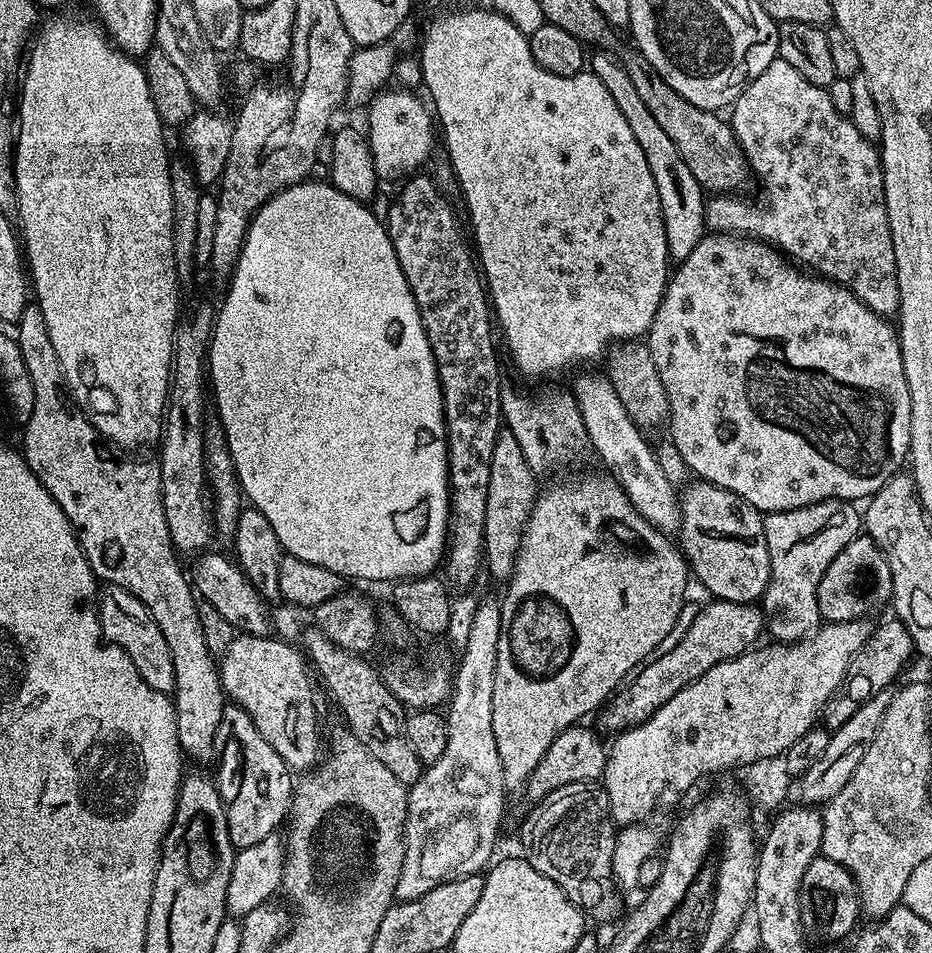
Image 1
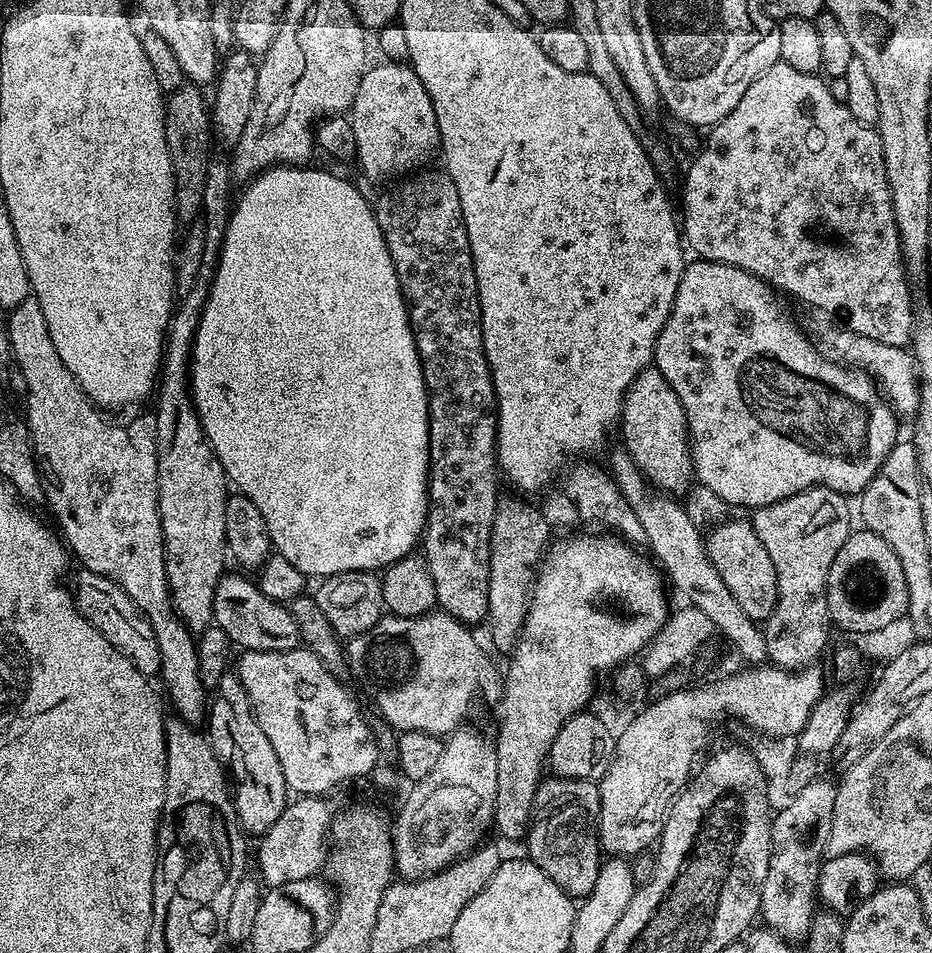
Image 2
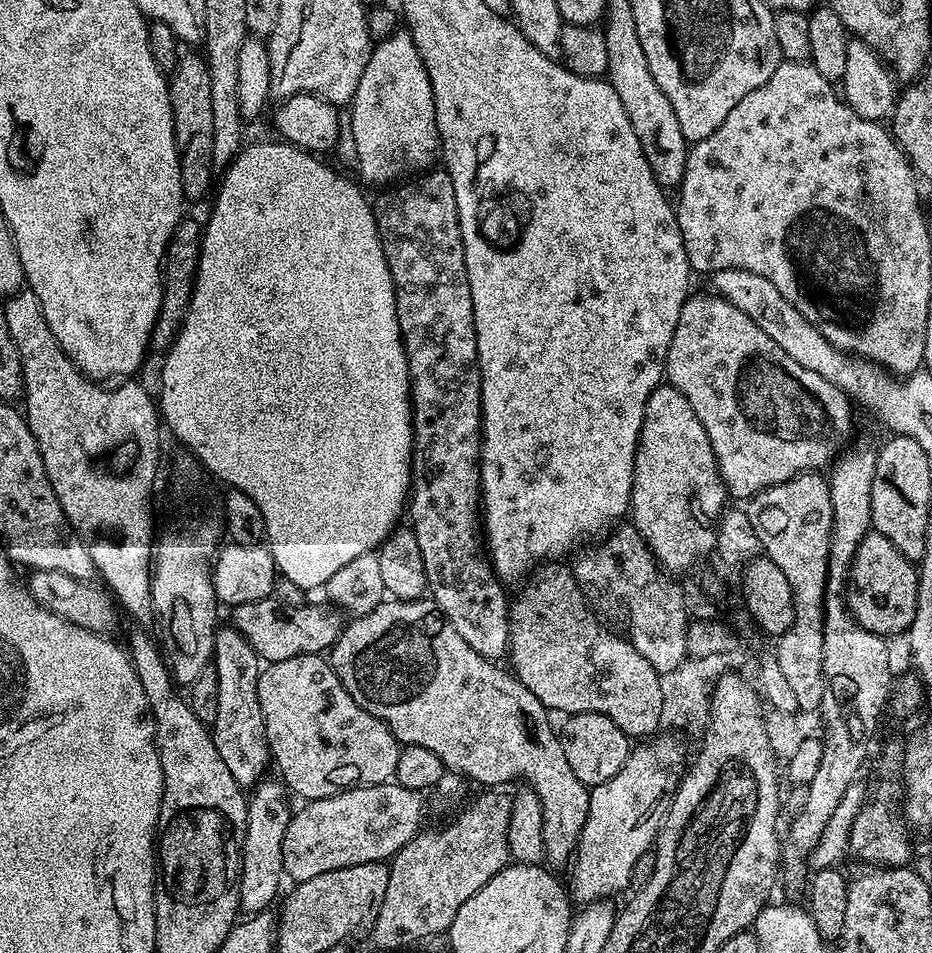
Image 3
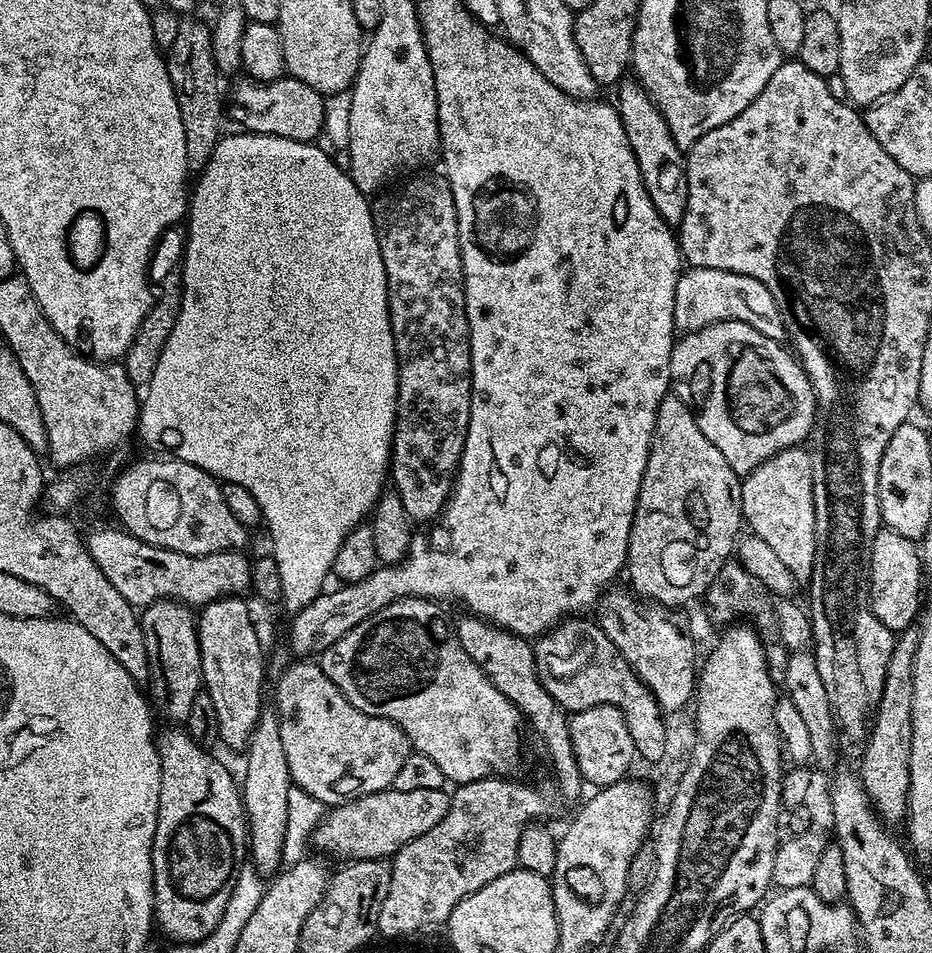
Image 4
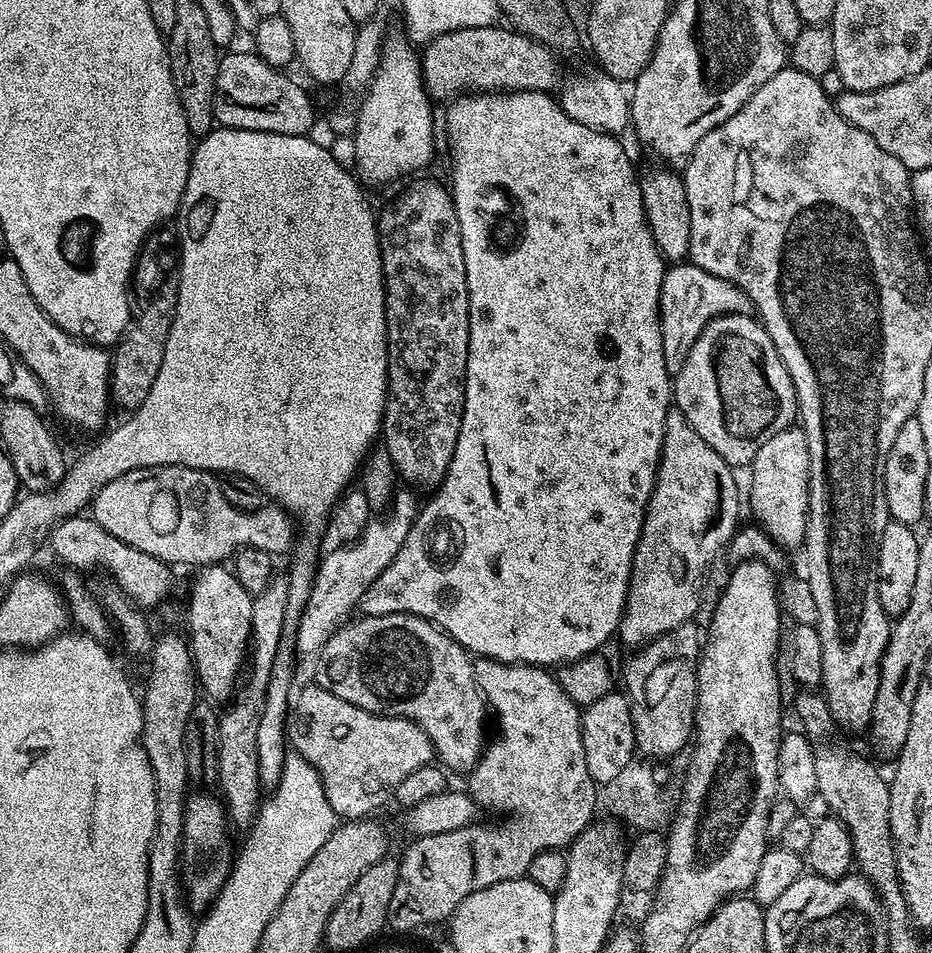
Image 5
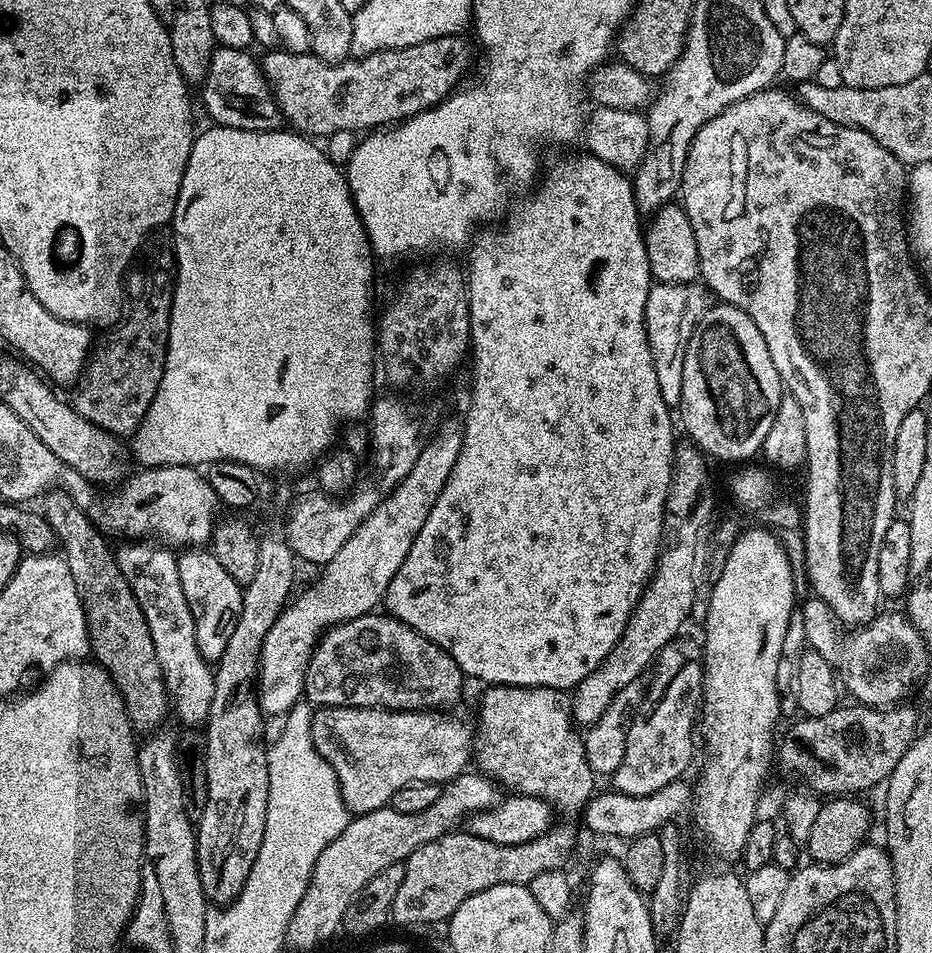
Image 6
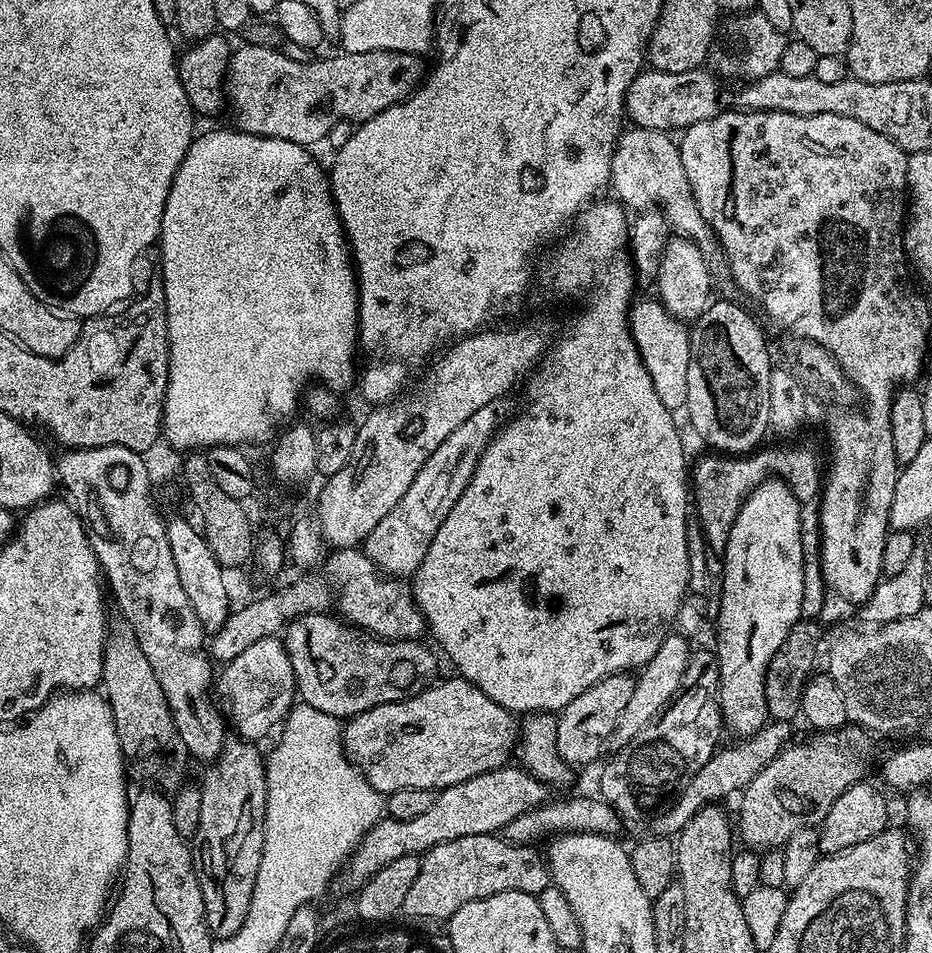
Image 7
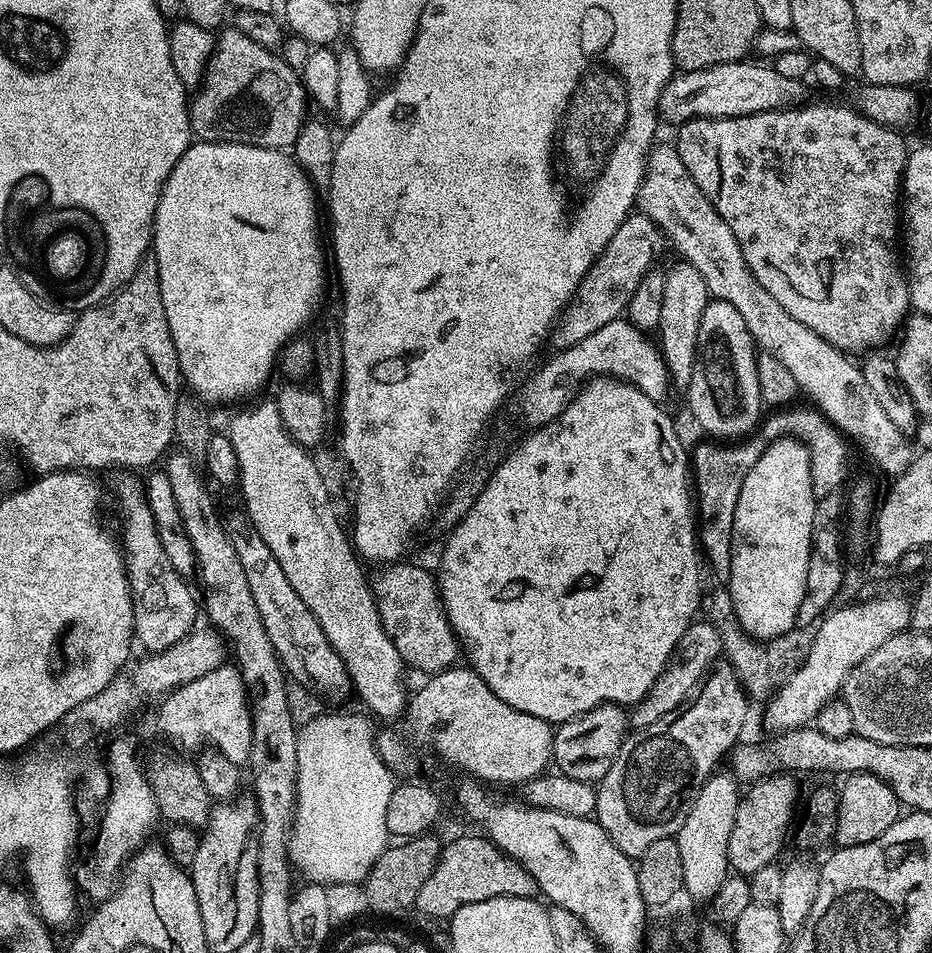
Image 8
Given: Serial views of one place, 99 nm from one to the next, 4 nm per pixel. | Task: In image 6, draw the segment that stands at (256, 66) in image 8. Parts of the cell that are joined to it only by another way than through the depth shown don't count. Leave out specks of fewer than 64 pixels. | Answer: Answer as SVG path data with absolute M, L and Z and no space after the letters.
M463 35L439 36L430 38L430 42L418 42L418 46L409 48L387 48L369 56L349 58L341 64L327 64L313 56L311 51L286 52L268 50L262 56L264 81L272 92L280 115L288 120L297 133L309 138L326 138L338 130L350 130L357 134L365 130L376 130L381 126L392 126L409 116L417 116L427 108L442 103L461 87L464 75L468 72L468 63L472 60L472 52L464 41Z

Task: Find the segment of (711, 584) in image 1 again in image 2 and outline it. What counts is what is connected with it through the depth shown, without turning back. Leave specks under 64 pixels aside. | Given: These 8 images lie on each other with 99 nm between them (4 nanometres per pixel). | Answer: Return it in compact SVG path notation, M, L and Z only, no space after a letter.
M751 519L724 520L719 524L720 521L706 536L710 562L714 562L714 570L722 574L722 582L726 582L738 606L742 606L752 620L767 622L778 602L778 574L774 562L770 562L770 554L766 554L766 546L762 546L762 538L758 538Z

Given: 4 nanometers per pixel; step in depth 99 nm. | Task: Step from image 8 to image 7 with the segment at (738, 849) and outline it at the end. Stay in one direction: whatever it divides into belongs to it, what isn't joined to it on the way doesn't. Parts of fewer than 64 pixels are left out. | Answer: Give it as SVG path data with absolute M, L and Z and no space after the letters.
M845 726L835 732L821 732L813 740L789 743L739 793L738 836L752 850L780 850L797 830L816 828L830 806L850 786L865 779L869 733L859 726Z

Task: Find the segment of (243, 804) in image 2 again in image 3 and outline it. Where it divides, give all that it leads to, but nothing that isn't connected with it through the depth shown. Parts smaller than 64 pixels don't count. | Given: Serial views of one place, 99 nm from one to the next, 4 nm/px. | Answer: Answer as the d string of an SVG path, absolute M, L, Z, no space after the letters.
M220 626L212 640L211 663L218 674L218 710L215 722L210 725L212 741L218 746L222 762L226 762L226 770L234 774L234 782L248 790L265 775L264 763L267 765L270 760L262 706L258 706L262 661L237 628Z

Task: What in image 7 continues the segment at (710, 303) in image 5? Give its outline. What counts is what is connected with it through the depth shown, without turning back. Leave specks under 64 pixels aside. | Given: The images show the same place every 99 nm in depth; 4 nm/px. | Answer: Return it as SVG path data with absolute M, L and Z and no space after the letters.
M637 299L628 314L628 329L636 343L638 354L650 374L650 382L654 382L654 390L658 398L662 398L662 406L666 406L673 414L679 413L688 402L688 341L689 329L685 321L674 318L659 299Z

